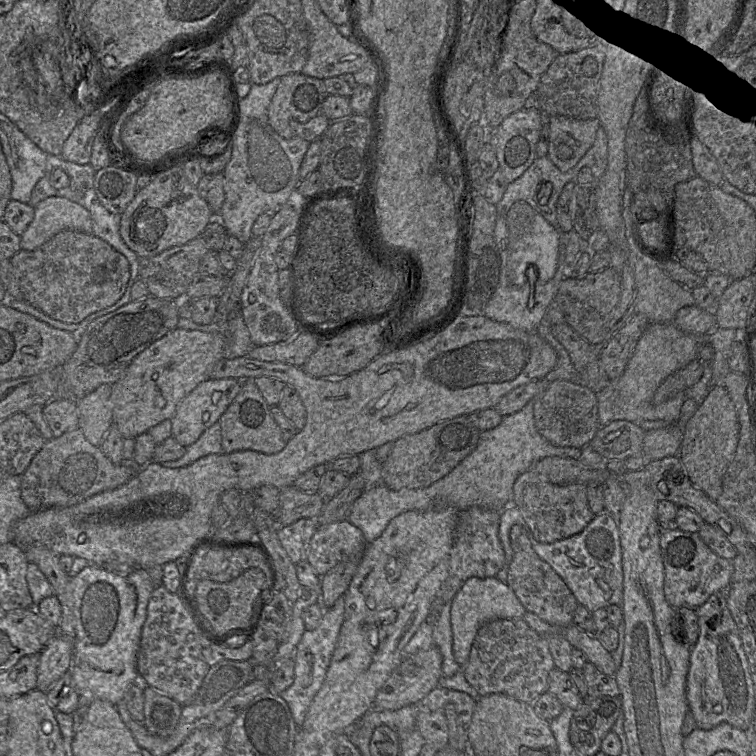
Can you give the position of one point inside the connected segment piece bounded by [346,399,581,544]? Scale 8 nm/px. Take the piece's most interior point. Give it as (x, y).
(485, 478)

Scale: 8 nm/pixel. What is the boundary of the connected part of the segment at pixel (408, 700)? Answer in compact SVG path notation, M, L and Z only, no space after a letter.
M436 646L414 655L404 655L400 665L378 690L372 708L392 711L410 704L418 705L438 686L439 679L442 677L442 662L443 657Z

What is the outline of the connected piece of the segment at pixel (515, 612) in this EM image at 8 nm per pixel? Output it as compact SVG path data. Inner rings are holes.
M472 577L466 580L453 598L451 606L452 649L455 661L461 668L467 664L473 641L485 623L496 619L522 618L526 612L506 582L501 582L496 577Z

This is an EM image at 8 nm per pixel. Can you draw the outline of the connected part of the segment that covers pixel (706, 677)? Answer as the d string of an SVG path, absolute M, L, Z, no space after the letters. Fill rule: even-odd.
M726 590L714 592L707 601L696 608L699 636L690 649L690 667L686 679L686 699L697 727L711 730L721 723L747 731L753 725L755 713L754 684L738 628L727 606Z

